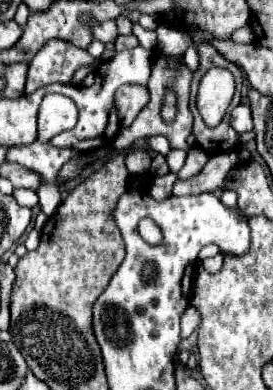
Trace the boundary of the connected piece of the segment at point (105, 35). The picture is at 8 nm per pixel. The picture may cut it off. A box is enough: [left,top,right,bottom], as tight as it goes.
[81,16,119,44]

